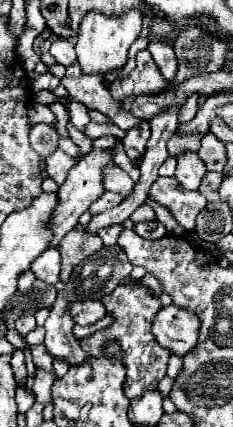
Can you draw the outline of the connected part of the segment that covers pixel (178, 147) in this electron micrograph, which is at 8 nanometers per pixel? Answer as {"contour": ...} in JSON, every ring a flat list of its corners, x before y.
{"contour":[[172,136,170,138,170,142,168,142,168,152,170,152,170,156,178,156,178,154,182,154,182,152,186,152,186,150,192,150,192,152,196,152,198,148,200,148,200,138,202,136]]}

